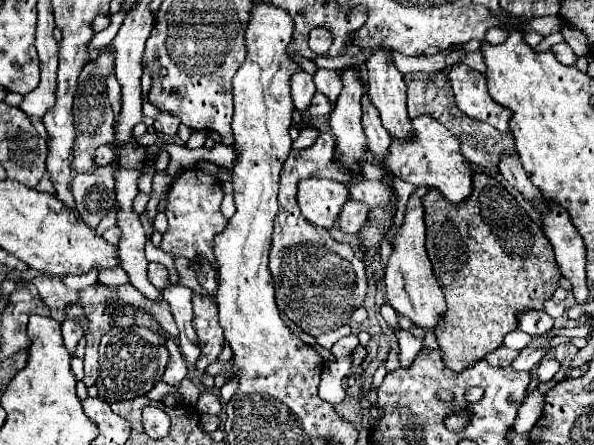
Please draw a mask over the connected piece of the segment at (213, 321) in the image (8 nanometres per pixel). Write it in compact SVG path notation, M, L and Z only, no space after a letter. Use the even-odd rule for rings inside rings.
M195 294L193 296L193 310L195 310L193 328L199 338L199 346L201 346L201 356L195 364L195 368L199 374L205 374L207 366L213 364L217 360L217 356L221 354L223 330L219 330L217 306L211 302L211 296L201 298Z

